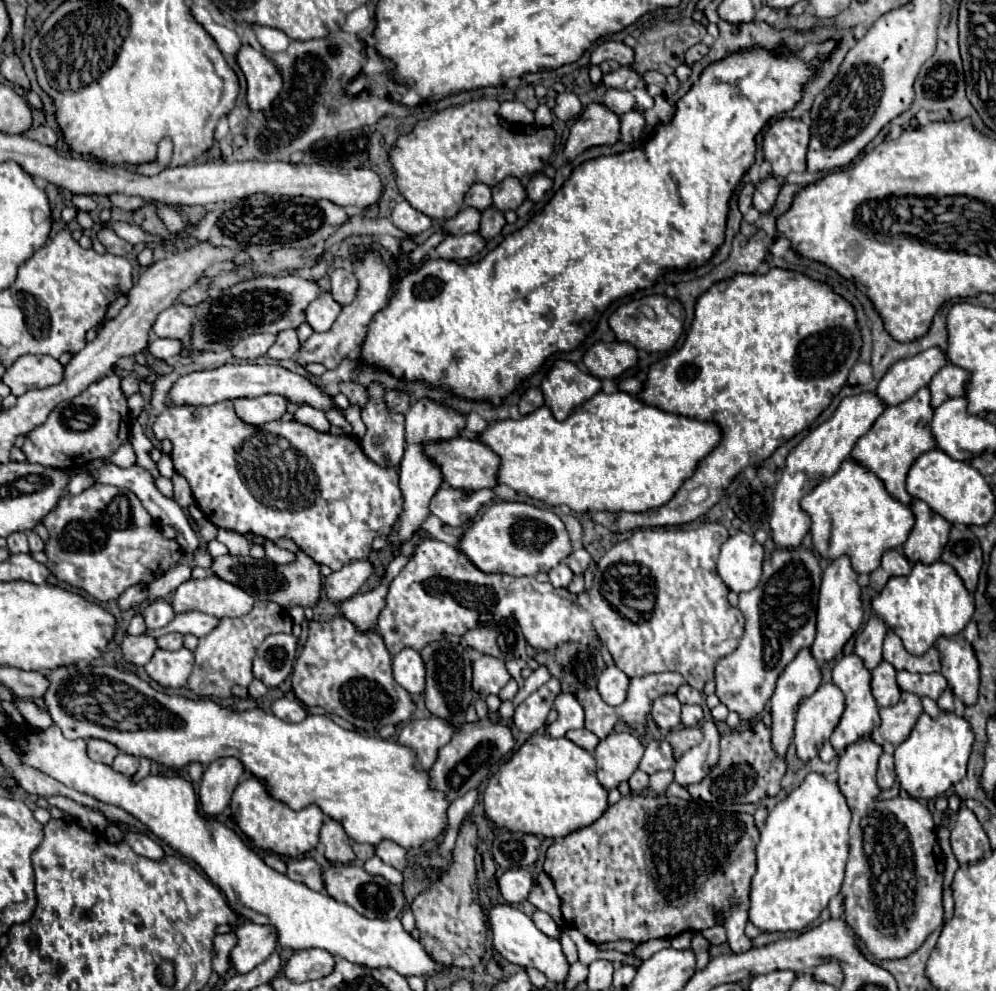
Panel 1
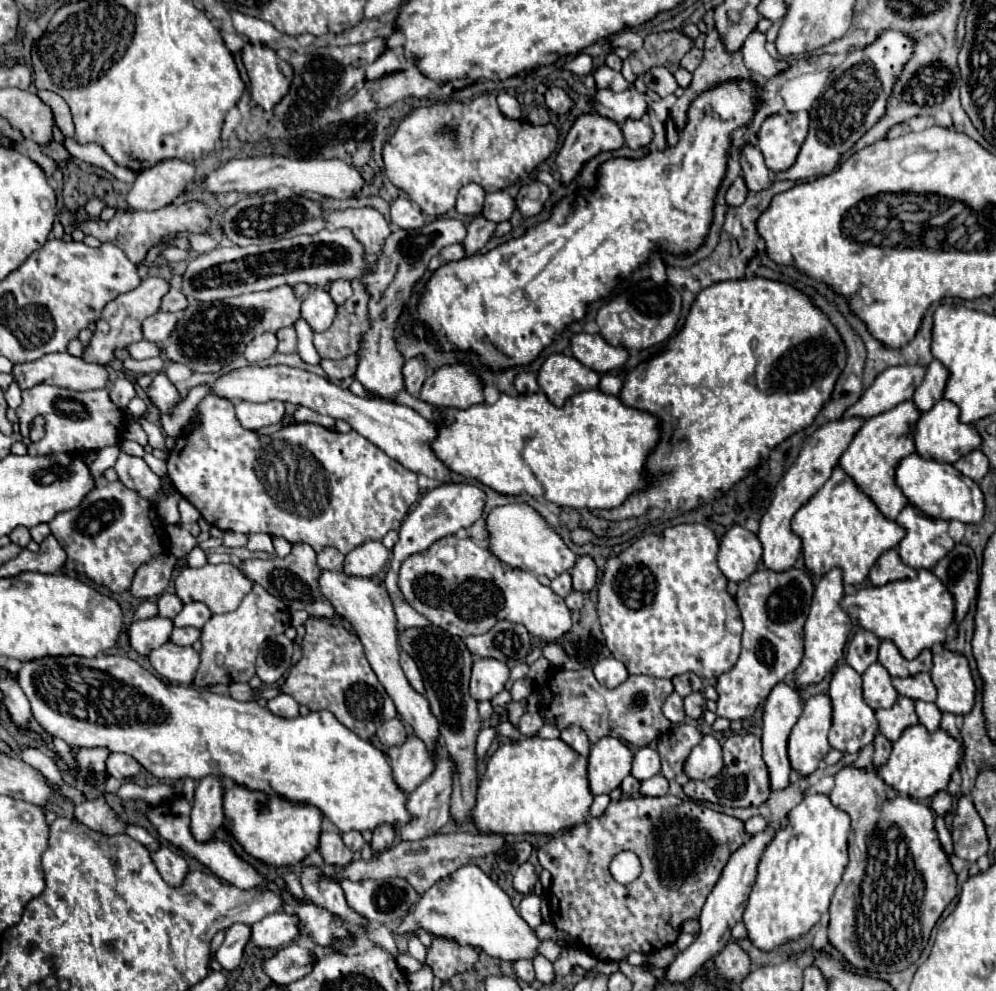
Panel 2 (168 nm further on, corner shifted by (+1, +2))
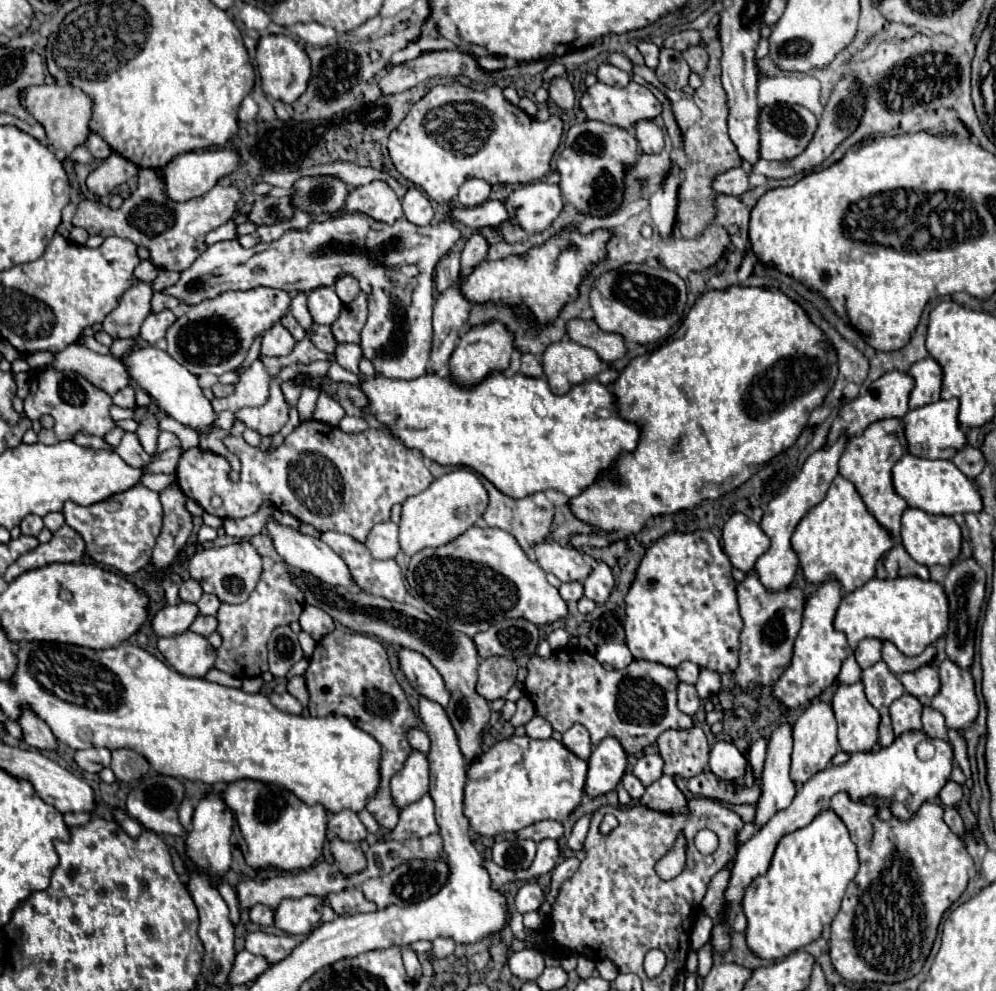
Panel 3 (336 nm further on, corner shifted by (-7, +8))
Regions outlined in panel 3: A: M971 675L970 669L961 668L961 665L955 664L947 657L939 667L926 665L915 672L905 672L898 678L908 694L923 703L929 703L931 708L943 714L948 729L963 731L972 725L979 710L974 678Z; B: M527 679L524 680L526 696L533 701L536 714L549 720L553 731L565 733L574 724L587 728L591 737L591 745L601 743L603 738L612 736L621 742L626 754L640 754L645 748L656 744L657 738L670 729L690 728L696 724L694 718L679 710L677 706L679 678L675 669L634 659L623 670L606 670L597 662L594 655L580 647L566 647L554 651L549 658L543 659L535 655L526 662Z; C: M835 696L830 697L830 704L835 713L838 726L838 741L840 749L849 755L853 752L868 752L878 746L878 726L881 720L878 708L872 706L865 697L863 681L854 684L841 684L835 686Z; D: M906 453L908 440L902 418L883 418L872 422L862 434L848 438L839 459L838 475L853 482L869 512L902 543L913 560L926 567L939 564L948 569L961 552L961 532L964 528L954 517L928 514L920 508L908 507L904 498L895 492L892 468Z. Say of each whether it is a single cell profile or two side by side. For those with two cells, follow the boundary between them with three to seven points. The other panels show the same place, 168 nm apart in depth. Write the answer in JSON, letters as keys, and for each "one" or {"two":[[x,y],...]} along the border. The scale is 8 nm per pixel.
{"A":{"two":[[938,667],[940,688],[928,702]]},"B":"one","C":"one","D":{"two":[[908,507],[901,514],[898,540]]}}

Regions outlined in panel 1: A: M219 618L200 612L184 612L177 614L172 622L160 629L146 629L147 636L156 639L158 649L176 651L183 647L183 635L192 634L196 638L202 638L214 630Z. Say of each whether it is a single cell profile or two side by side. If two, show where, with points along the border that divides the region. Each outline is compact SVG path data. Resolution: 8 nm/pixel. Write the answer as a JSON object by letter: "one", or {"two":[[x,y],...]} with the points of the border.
{"A":{"two":[[182,635],[173,631],[155,638]]}}

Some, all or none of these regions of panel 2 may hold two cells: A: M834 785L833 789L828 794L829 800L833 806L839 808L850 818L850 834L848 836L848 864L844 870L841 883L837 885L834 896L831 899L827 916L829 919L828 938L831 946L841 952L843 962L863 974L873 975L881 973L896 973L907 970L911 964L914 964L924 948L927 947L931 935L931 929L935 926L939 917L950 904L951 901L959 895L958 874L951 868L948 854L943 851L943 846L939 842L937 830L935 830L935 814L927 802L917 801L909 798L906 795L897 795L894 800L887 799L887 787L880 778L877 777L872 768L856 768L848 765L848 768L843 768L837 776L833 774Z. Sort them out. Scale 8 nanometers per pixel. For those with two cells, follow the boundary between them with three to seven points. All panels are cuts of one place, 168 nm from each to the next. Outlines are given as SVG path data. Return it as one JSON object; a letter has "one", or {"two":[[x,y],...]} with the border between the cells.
{"A":"one"}

